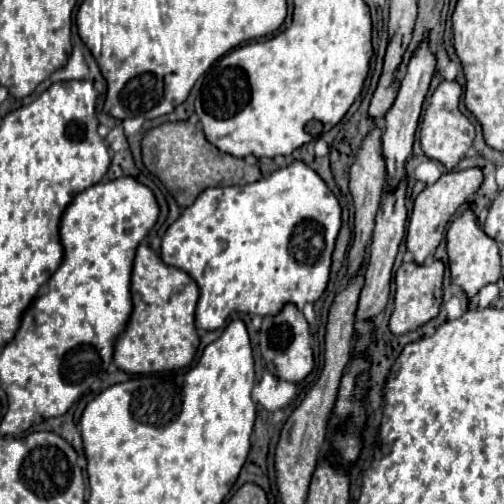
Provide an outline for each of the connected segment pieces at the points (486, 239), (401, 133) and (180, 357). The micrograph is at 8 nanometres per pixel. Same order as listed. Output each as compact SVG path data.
M472 210L460 214L448 228L448 260L450 260L450 276L452 284L458 284L468 296L478 294L478 290L490 282L500 278L500 252L496 240L492 240L486 232L482 232Z
M424 38L418 44L418 48L414 50L412 58L410 58L406 76L404 76L404 80L400 84L400 90L398 90L398 96L396 96L392 108L384 116L384 120L386 120L386 132L382 136L382 148L384 148L384 158L386 158L388 188L394 188L400 182L400 178L404 176L406 160L408 160L408 156L412 152L412 142L414 142L414 132L416 132L416 126L418 126L422 102L426 98L426 92L428 92L428 86L430 86L434 70L436 70L436 54L434 54L434 50L430 46L430 40Z
M142 244L136 252L134 270L132 270L132 302L134 310L130 316L130 324L116 340L114 348L114 364L128 372L128 374L152 374L152 372L168 372L168 370L182 370L192 364L200 338L194 328L194 310L200 298L198 284L180 268L166 266L158 252L154 252L150 246Z

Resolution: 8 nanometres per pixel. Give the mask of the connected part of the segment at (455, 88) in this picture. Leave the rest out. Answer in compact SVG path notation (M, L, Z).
M446 80L440 82L440 86L430 98L430 104L426 106L424 122L420 130L420 142L422 142L424 154L432 160L442 162L446 168L454 168L474 140L474 126L458 108L460 94L462 94L462 86L458 82L446 82Z

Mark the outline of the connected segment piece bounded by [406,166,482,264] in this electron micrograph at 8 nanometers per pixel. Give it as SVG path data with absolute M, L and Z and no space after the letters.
M474 166L474 168L466 168L466 170L456 170L456 172L450 170L418 194L418 198L414 200L414 210L412 210L412 216L408 222L408 236L406 236L406 246L414 254L414 260L418 264L422 264L426 260L426 256L434 254L434 250L438 248L438 244L444 238L448 220L458 210L458 206L464 204L480 188L480 184L482 184L482 170Z

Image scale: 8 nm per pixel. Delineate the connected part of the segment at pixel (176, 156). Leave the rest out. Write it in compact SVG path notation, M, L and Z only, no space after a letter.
M166 122L152 128L142 140L142 160L146 168L158 176L182 210L192 206L206 188L234 186L234 182L256 182L262 178L258 166L250 166L240 158L220 152L216 146L208 144L206 136L190 122Z

